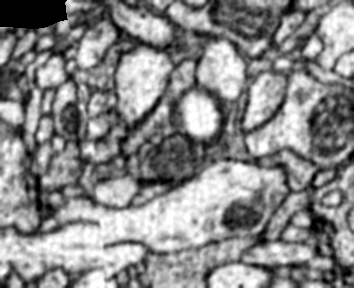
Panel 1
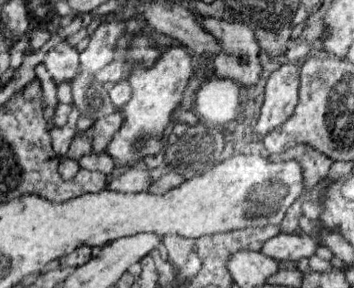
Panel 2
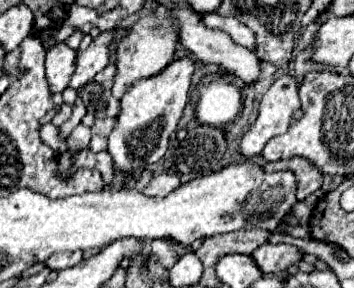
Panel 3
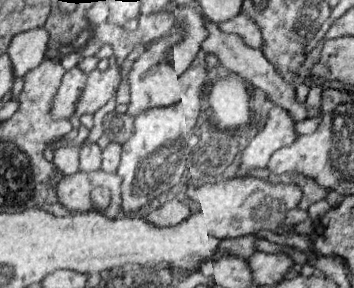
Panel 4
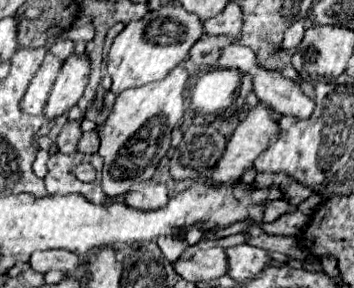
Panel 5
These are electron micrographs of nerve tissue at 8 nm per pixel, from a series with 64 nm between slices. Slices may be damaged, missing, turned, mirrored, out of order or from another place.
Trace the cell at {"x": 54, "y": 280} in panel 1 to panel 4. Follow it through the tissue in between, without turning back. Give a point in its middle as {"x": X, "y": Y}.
{"x": 66, "y": 282}

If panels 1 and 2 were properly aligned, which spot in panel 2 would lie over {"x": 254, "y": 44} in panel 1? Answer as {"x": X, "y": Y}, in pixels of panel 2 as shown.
{"x": 272, "y": 33}

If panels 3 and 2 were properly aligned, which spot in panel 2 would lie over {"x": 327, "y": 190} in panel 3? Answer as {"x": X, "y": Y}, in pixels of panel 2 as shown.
{"x": 328, "y": 183}

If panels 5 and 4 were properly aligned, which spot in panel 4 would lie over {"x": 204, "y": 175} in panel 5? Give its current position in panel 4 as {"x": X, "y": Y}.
{"x": 217, "y": 178}

